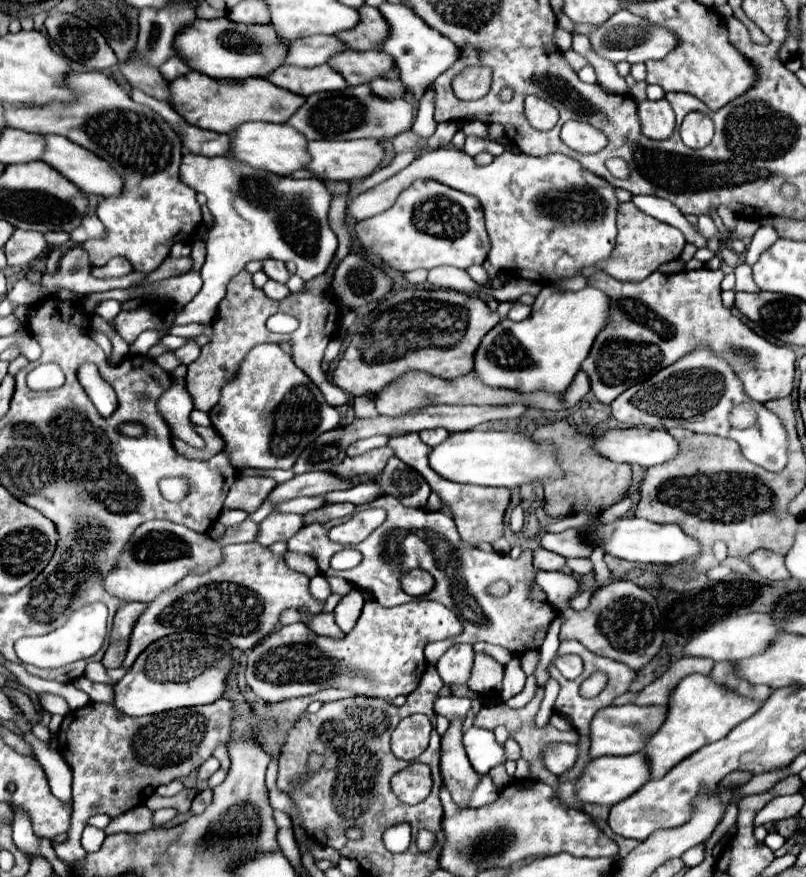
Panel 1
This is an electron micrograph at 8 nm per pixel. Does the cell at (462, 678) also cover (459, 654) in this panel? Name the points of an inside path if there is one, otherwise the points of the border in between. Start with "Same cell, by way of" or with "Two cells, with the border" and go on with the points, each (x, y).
Same cell, by way of (464, 666)

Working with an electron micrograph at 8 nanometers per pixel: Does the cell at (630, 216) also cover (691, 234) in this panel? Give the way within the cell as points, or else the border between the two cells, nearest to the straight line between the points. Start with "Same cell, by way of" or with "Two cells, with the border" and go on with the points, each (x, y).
Two cells, with the border (631, 201), (645, 214), (651, 215), (682, 231), (687, 243)

